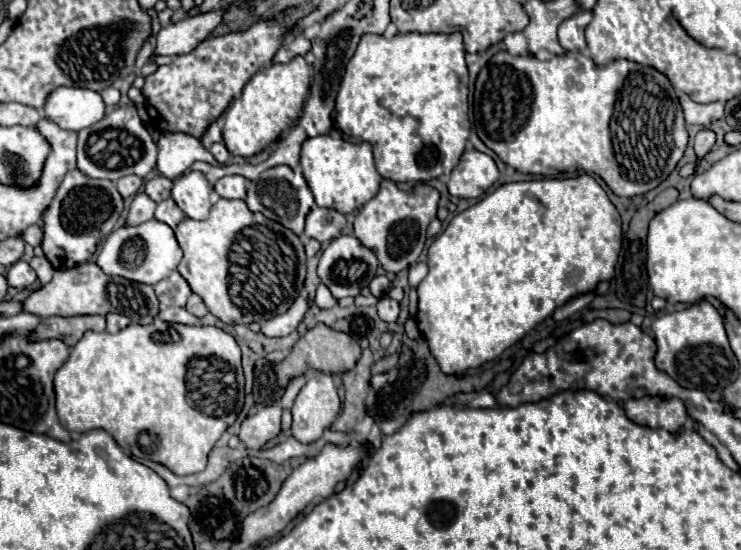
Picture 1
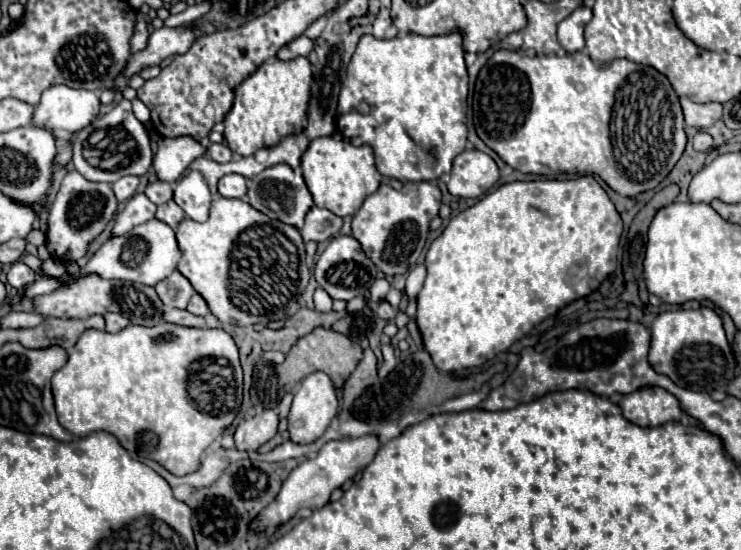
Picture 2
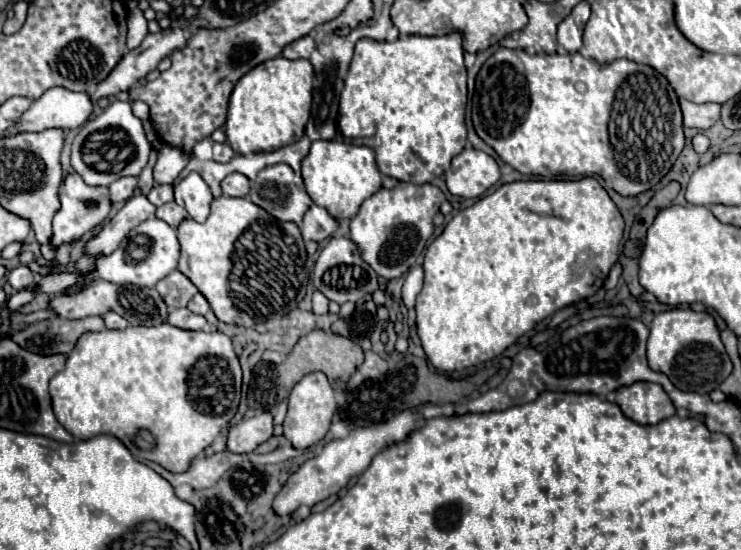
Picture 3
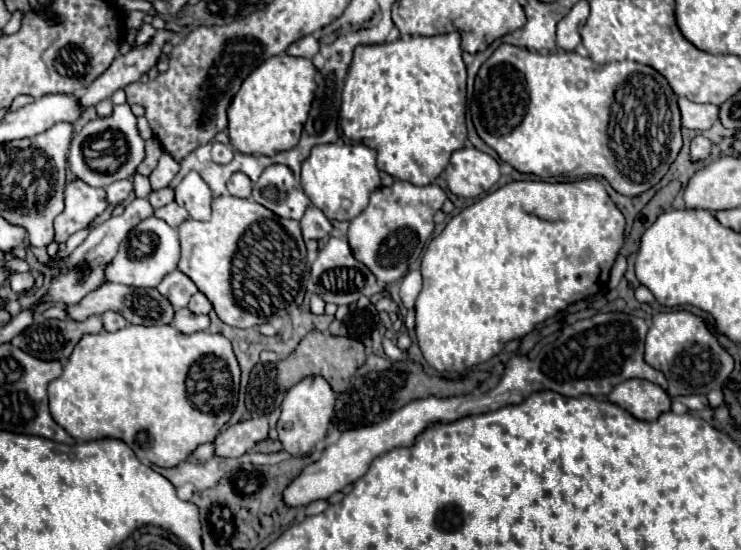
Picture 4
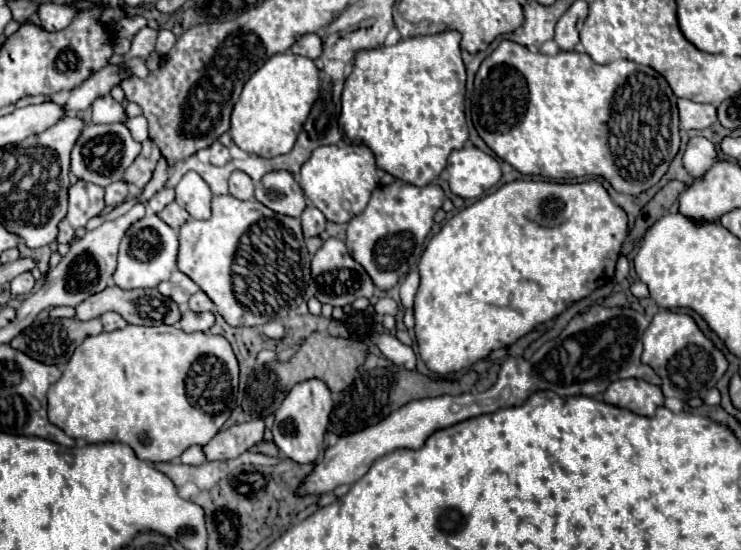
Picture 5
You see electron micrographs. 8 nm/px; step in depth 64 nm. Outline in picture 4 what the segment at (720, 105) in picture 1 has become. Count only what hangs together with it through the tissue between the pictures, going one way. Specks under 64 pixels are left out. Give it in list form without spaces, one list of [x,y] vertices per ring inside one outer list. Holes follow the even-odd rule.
[[[678,98],[678,104],[682,112],[682,128],[708,130],[718,120],[720,108],[714,104],[696,104],[686,98]]]

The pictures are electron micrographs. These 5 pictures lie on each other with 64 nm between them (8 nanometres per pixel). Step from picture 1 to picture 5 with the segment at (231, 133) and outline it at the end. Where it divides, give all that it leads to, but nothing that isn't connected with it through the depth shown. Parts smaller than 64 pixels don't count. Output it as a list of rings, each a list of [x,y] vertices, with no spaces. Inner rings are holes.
[[[290,50],[274,54],[258,68],[242,88],[242,94],[230,116],[230,136],[238,148],[262,158],[288,154],[318,98],[318,68],[310,58],[296,56]]]

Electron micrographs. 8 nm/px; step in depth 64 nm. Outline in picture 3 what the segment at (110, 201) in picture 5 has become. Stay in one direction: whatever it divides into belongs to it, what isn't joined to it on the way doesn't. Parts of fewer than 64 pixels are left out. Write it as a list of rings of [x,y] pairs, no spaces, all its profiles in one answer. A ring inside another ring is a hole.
[[[136,176],[118,178],[118,180],[112,182],[112,186],[110,186],[112,202],[124,202],[124,200],[128,200],[128,198],[134,194],[136,186],[138,186],[138,178],[136,178]]]

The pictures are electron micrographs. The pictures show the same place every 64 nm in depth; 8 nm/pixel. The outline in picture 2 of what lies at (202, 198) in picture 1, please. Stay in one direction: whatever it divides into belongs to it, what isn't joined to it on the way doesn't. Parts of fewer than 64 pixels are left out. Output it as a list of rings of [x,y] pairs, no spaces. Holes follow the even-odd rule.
[[[190,170],[180,180],[174,182],[174,202],[186,212],[188,218],[196,222],[208,220],[210,212],[210,188],[204,176]]]

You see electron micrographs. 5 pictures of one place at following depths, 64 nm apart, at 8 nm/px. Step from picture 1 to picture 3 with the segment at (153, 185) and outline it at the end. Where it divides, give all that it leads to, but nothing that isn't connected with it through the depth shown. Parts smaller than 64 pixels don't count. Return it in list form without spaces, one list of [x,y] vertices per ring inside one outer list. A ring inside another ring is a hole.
[[[158,184],[158,186],[154,186],[154,188],[148,192],[148,200],[150,200],[154,206],[162,206],[162,204],[174,200],[172,186],[170,186],[170,184]]]

